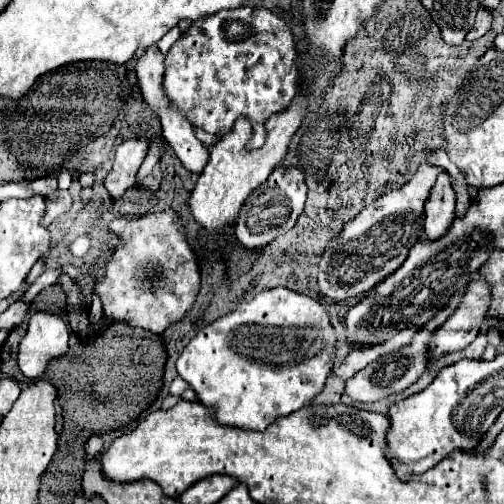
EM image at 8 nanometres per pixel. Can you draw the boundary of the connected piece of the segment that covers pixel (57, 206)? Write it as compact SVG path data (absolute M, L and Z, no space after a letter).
M56 191L45 197L46 213L41 221L42 226L50 226L62 213L68 212L73 204L72 198L68 191Z

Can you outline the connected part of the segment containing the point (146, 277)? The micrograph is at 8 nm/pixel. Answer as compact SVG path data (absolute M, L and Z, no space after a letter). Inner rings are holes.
M166 208L134 220L114 218L108 230L118 236L118 246L104 266L102 280L94 284L104 318L162 334L190 312L200 290L200 266L178 220L178 212Z

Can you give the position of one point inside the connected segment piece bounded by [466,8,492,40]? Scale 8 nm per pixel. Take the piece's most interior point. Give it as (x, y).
(484, 19)

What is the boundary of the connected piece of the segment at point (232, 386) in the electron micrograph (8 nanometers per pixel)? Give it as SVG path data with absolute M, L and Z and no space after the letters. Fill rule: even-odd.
M288 288L264 290L236 310L200 330L176 360L178 374L194 388L198 400L216 406L216 418L224 426L266 430L274 420L308 406L322 390L336 358L336 334L324 306Z

